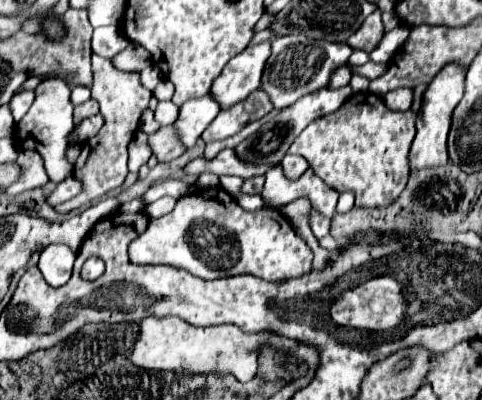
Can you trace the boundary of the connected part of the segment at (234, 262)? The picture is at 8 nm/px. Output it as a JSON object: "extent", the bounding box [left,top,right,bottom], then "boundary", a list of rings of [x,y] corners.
{"extent":[128,187,312,281],"boundary":[[[216,187],[180,197],[168,215],[150,219],[148,229],[130,243],[128,255],[132,263],[176,265],[200,279],[248,273],[266,281],[284,281],[312,271],[312,249],[292,231],[278,209],[244,211],[226,191],[216,191]]]}

